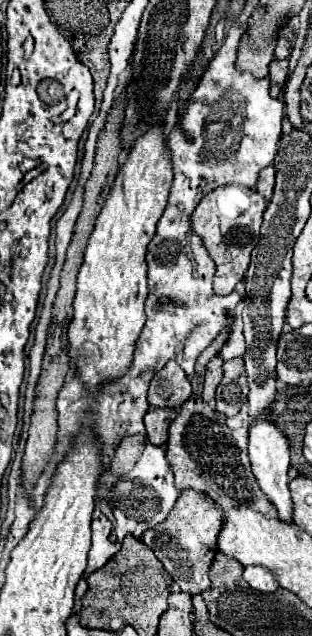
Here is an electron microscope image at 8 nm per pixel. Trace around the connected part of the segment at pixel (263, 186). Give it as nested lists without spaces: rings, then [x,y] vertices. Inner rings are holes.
[[[268,166],[258,176],[256,192],[260,192],[266,198],[266,202],[268,202],[272,198],[272,188],[274,188],[274,166]]]

